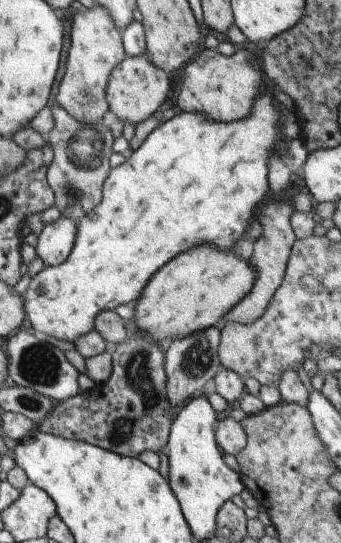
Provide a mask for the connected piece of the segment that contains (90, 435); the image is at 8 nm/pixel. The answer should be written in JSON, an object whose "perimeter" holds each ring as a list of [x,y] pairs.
{"perimeter":[[[134,332],[127,342],[117,345],[113,357],[114,369],[111,378],[101,389],[102,394],[96,395],[93,391],[79,393],[76,397],[55,405],[52,413],[39,423],[39,431],[71,440],[85,440],[133,458],[139,458],[146,450],[155,451],[157,454],[167,453],[170,428],[174,425],[175,417],[172,418],[174,405],[168,395],[166,349],[158,342],[150,340],[147,334]]]}

